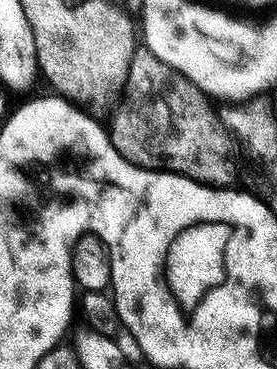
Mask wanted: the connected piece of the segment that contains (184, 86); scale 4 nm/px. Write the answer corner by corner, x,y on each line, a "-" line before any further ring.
145,46
139,47
137,51
135,51
132,62
128,66
128,78
126,79
124,98
119,100
116,107
113,109
112,117
114,116
114,121
112,121
111,124
108,124
110,141
112,142
114,149
117,150
125,160
132,162
141,168
151,168
154,172
174,172
178,176
183,176
184,178
194,181
195,184
207,184
209,188
229,188
235,183
233,181
234,175
238,172
238,164
234,161
236,140
230,129
224,126
219,109
217,107
214,109
210,104
213,104
211,97
207,96
206,93
201,92
187,76
180,74
172,66
160,62
160,58
156,58
156,54
149,52

